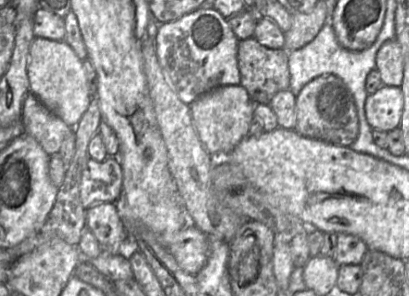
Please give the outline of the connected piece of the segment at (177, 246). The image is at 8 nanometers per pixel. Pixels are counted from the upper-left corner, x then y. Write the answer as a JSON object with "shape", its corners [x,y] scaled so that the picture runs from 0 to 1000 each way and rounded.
{"shape":[[[462,760],[425,797],[413,851],[452,919],[479,929],[501,895],[511,851],[511,797],[474,760]]]}

